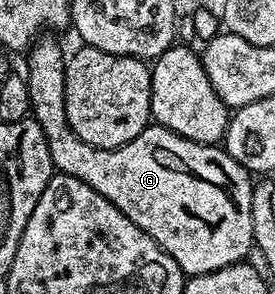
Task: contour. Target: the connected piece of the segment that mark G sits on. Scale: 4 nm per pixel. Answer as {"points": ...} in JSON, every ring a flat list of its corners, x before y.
{"points":[[47,33,35,40,26,52,27,71,25,78,29,85,29,101,31,115,41,125,45,133,45,141,49,145,51,166,60,175,77,177,77,181,85,181,101,197,105,197,133,225,142,229,158,247,163,248,177,261,184,276,200,275,217,269,225,269,234,263,242,263,253,251,255,234,253,233,253,213,251,212,252,176,233,157,229,157,226,149,219,145,198,143,189,140,158,125,149,125,138,135,120,147,101,149,81,141,67,120,65,113,65,69,67,59,54,39,54,34]]}

